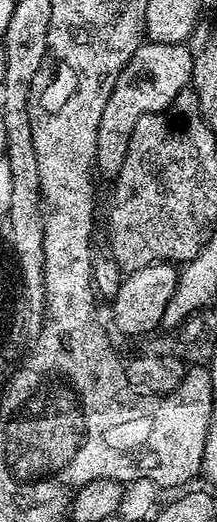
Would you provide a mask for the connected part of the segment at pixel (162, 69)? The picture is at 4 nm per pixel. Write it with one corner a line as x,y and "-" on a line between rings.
147,42
140,45
132,59
122,69
108,97
97,128
97,159
95,164
110,177
116,177
123,166
130,142
130,132
144,114
161,113
173,104
176,95
190,85
192,57
185,44
156,44

